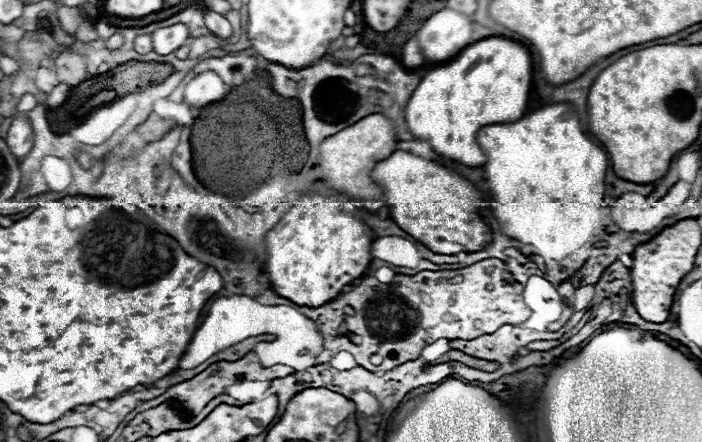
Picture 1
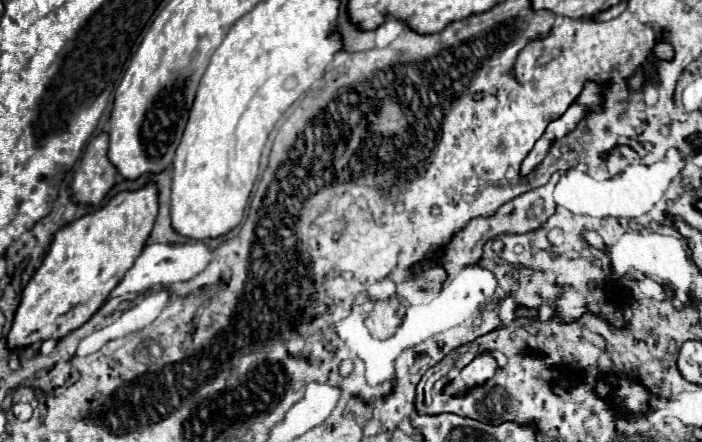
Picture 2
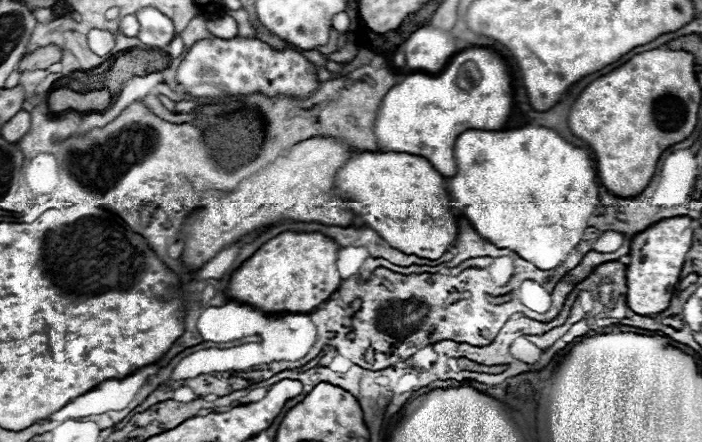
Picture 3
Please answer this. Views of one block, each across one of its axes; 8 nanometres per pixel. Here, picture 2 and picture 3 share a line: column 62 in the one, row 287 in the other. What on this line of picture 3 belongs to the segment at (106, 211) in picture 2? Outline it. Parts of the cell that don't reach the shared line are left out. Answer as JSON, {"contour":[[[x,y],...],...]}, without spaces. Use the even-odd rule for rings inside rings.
{"contour":[[[302,223],[302,232],[282,232],[280,236],[276,236],[276,238],[272,238],[272,240],[268,240],[262,248],[258,248],[238,270],[234,270],[232,272],[232,276],[230,276],[230,282],[228,282],[228,288],[226,288],[226,298],[228,300],[236,300],[236,302],[242,302],[242,304],[248,304],[248,306],[252,306],[252,308],[256,308],[256,310],[262,310],[264,314],[280,314],[280,312],[312,312],[316,306],[320,306],[322,302],[326,302],[334,292],[336,292],[336,288],[338,288],[338,284],[340,284],[340,274],[338,274],[338,270],[336,270],[336,254],[338,254],[338,244],[336,242],[332,242],[330,238],[326,238],[324,234],[320,234],[320,232],[303,232],[303,223]]]}

